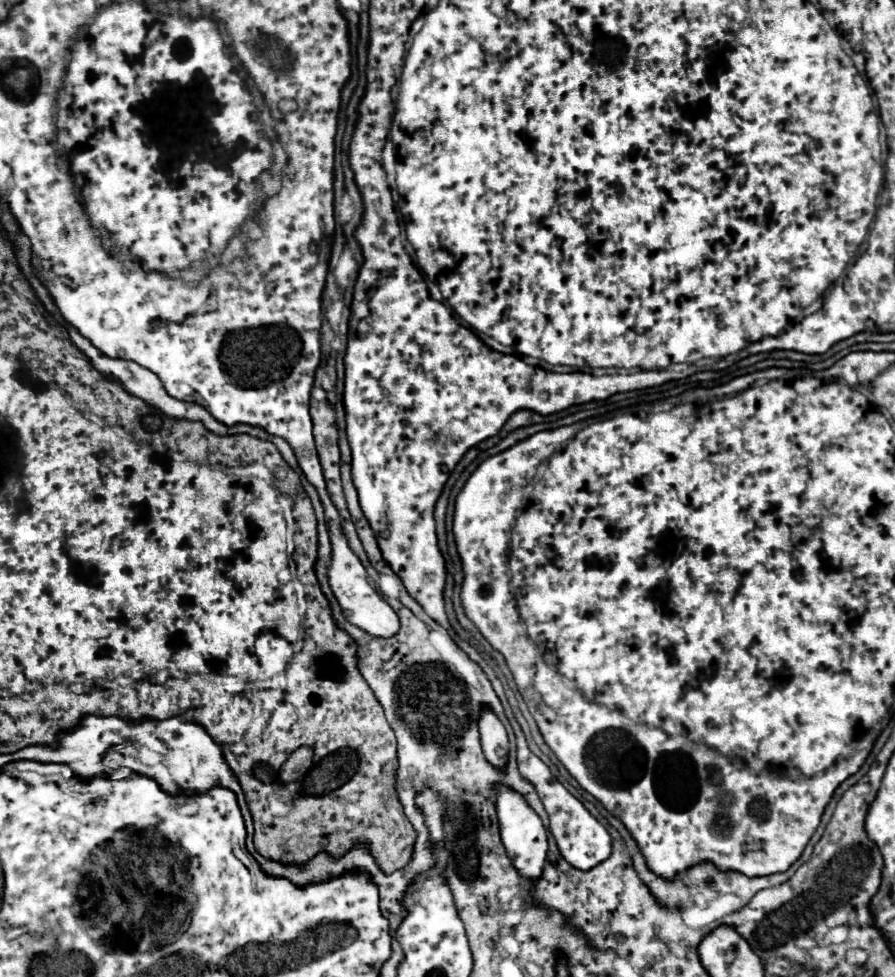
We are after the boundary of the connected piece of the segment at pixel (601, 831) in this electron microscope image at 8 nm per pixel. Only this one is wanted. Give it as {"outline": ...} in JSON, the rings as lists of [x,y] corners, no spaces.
{"outline":[[[459,638],[459,648],[461,648],[471,660],[475,660],[475,662],[483,668],[483,672],[485,672],[487,678],[491,680],[491,684],[493,684],[499,700],[503,702],[505,716],[507,716],[509,722],[513,724],[515,736],[517,736],[517,764],[519,764],[519,772],[521,772],[521,776],[525,776],[525,780],[529,780],[529,784],[533,784],[533,788],[537,790],[537,794],[539,794],[539,798],[541,798],[541,802],[543,802],[543,806],[545,806],[545,810],[547,810],[547,814],[549,814],[549,822],[551,822],[549,828],[551,828],[551,834],[553,834],[553,838],[555,838],[555,842],[557,842],[559,852],[563,854],[563,858],[565,858],[571,866],[575,866],[575,868],[579,868],[579,870],[589,870],[589,868],[597,866],[599,862],[603,862],[605,858],[609,858],[609,854],[611,854],[611,836],[609,836],[609,832],[587,812],[587,808],[585,808],[575,796],[571,796],[571,794],[567,792],[567,788],[565,788],[563,784],[555,784],[553,774],[549,772],[549,768],[527,748],[525,736],[523,736],[523,732],[519,730],[519,726],[517,726],[517,722],[515,722],[515,718],[513,718],[513,714],[511,714],[511,708],[509,708],[509,704],[507,704],[503,686],[501,686],[499,678],[495,676],[493,668],[479,656],[479,652],[477,652],[473,646],[469,646],[469,644],[463,642],[461,638]]]}

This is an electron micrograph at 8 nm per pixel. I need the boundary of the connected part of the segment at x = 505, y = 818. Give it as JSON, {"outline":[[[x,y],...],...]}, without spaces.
{"outline":[[[505,786],[497,788],[497,816],[499,816],[499,826],[501,826],[501,842],[513,866],[517,868],[519,876],[527,880],[539,880],[543,874],[545,856],[547,856],[547,834],[539,816],[527,806],[523,796],[519,796],[517,792]]]}

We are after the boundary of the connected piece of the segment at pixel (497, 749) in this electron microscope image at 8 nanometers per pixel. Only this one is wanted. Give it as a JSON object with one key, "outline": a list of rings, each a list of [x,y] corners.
{"outline":[[[487,708],[483,710],[483,716],[479,720],[479,732],[481,732],[481,746],[487,762],[497,770],[505,770],[505,760],[509,754],[507,732],[503,724],[497,720],[497,716]]]}

